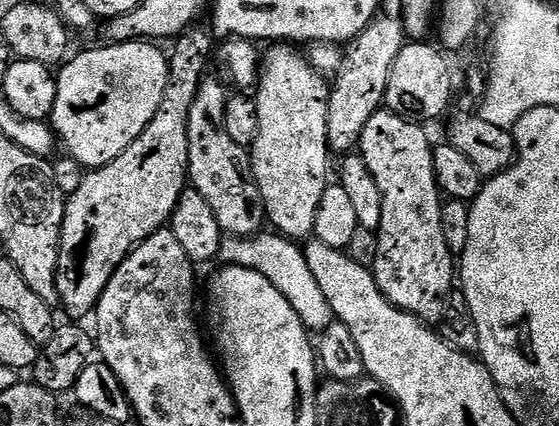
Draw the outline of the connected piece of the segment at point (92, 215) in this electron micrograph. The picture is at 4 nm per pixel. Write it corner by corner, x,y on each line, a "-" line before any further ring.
194,25
172,44
173,51
169,55
169,80
167,89
163,89
163,101
159,101
159,109
155,109
155,117
111,161
102,167
92,168
89,175
74,189
65,201
65,216
61,226
61,244
57,258
57,292
61,298
61,307
70,315
70,320
77,321
80,315
94,314
95,308
103,289
107,289
107,281
119,269
119,265
133,252
134,247
141,243
151,233
162,230
173,216
175,205
179,197
187,190
187,176
189,174
189,154
187,153
187,117
191,113
191,105
197,96
205,71
209,67
209,58
214,58
213,42
215,36
208,26

